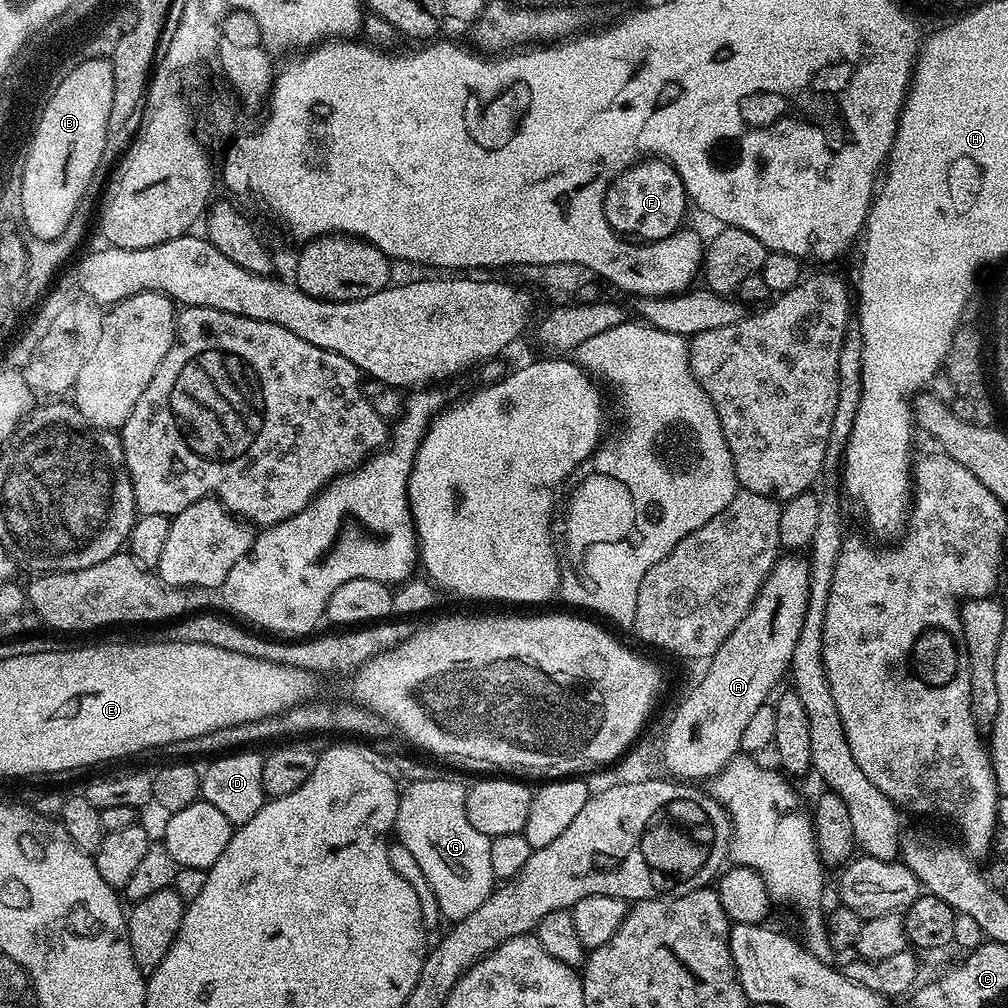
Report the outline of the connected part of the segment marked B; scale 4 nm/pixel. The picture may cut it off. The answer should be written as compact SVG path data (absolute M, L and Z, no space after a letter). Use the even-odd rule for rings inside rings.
M94 58L84 61L80 66L63 78L61 85L53 92L41 112L40 120L32 129L28 143L28 157L25 173L22 174L22 212L24 227L39 239L53 240L66 230L70 216L78 200L86 194L87 186L94 178L94 172L100 166L103 146L106 145L107 119L110 118L110 106L114 102L114 70L111 59Z

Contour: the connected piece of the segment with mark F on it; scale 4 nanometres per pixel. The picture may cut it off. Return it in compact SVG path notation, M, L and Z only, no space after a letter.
M645 158L627 168L608 187L604 199L604 217L616 233L640 242L649 242L674 235L685 223L684 207L689 207L689 204L676 167L663 158Z

